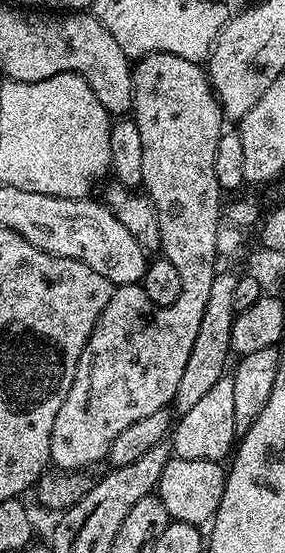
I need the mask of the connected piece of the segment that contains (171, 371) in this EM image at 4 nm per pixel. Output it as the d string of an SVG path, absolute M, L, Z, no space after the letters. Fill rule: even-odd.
M150 53L144 57L138 58L134 62L131 74L133 75L133 120L141 131L142 144L142 192L146 193L147 198L153 203L157 211L157 219L161 223L161 239L159 240L159 249L162 256L177 267L181 275L181 296L177 303L172 305L155 305L149 295L145 295L142 284L121 285L115 288L109 303L105 303L105 311L97 319L89 339L85 343L85 351L81 351L81 359L77 363L77 371L73 375L73 387L69 387L69 395L65 395L65 403L61 403L61 411L57 411L57 419L53 419L53 435L49 439L51 448L50 464L59 471L87 471L100 460L106 458L109 447L129 423L137 423L137 419L142 419L144 415L150 415L152 411L161 411L168 408L174 402L177 395L177 383L181 383L181 375L185 371L185 362L189 360L189 355L193 352L193 342L197 340L197 331L201 327L201 315L205 315L205 303L209 300L209 290L213 288L213 279L217 272L215 264L221 261L217 251L217 231L221 224L221 205L219 209L219 196L221 190L217 183L217 175L213 171L213 162L217 156L217 143L221 135L225 132L225 118L223 116L223 107L219 104L219 97L215 94L215 89L211 85L211 79L207 76L207 70L200 62L181 59L181 55L169 55L168 53Z

